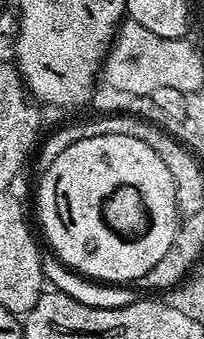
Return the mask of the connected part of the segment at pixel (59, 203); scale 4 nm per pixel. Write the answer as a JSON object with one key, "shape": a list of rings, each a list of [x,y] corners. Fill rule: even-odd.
{"shape":[[[117,135],[116,137],[100,137],[98,139],[78,139],[71,147],[66,147],[50,167],[43,170],[40,181],[40,190],[36,193],[36,205],[40,208],[40,225],[44,228],[44,237],[49,241],[51,252],[55,253],[69,268],[76,270],[85,277],[98,281],[108,279],[139,279],[170,250],[175,241],[178,230],[181,228],[182,214],[176,205],[176,183],[170,173],[170,167],[156,154],[142,139],[134,139],[130,135]]]}

